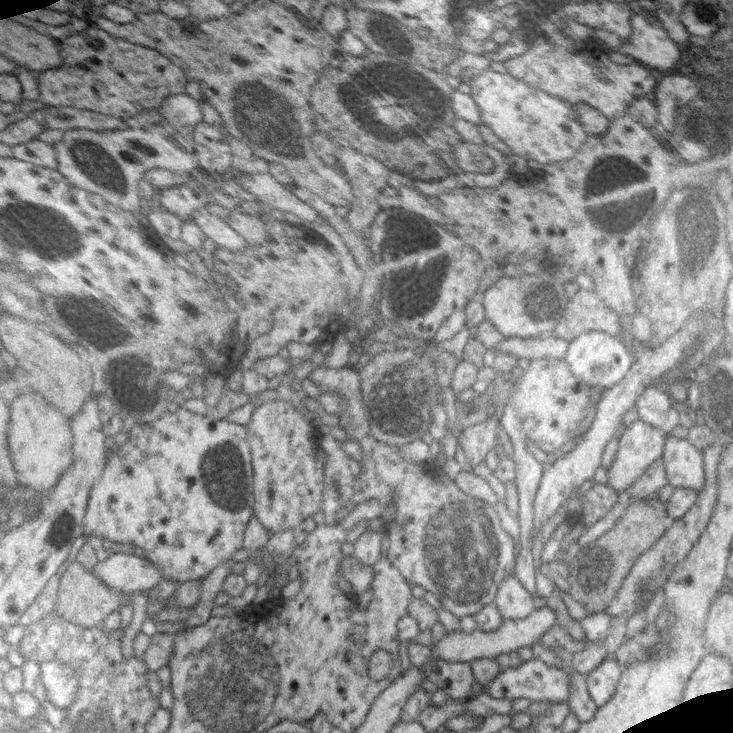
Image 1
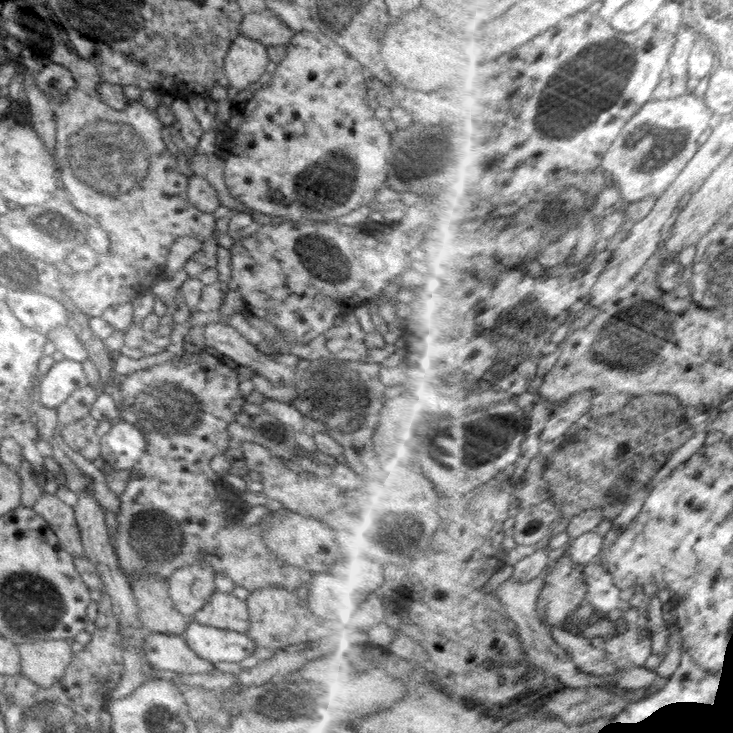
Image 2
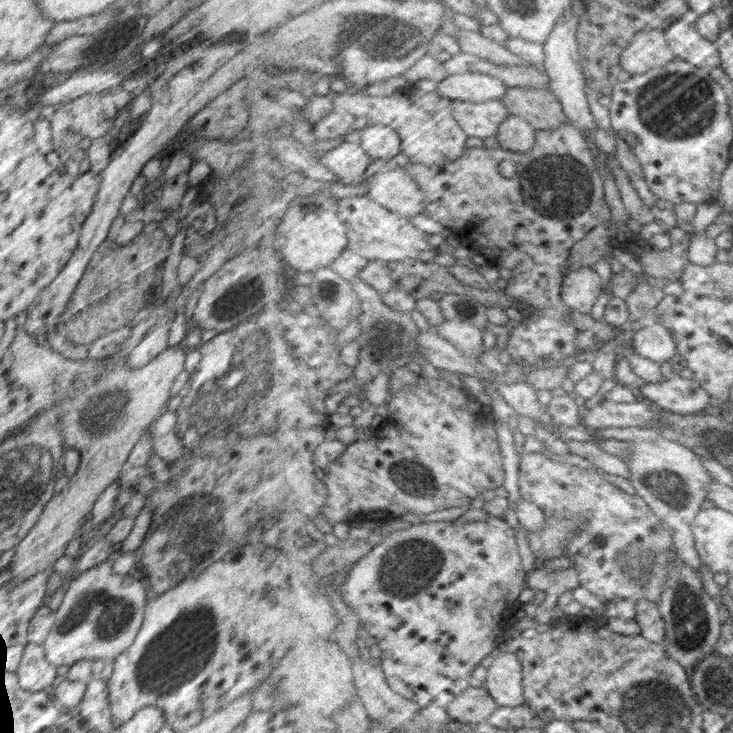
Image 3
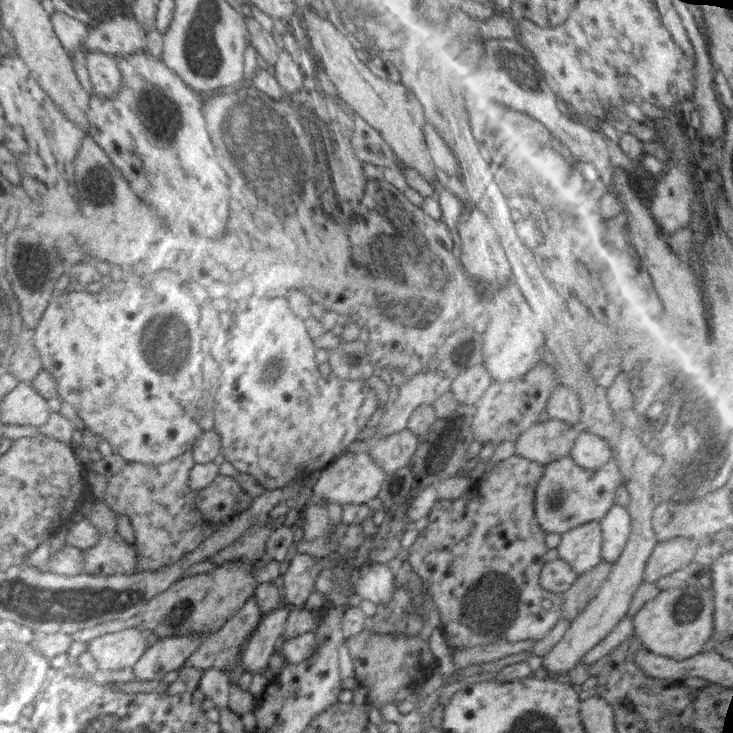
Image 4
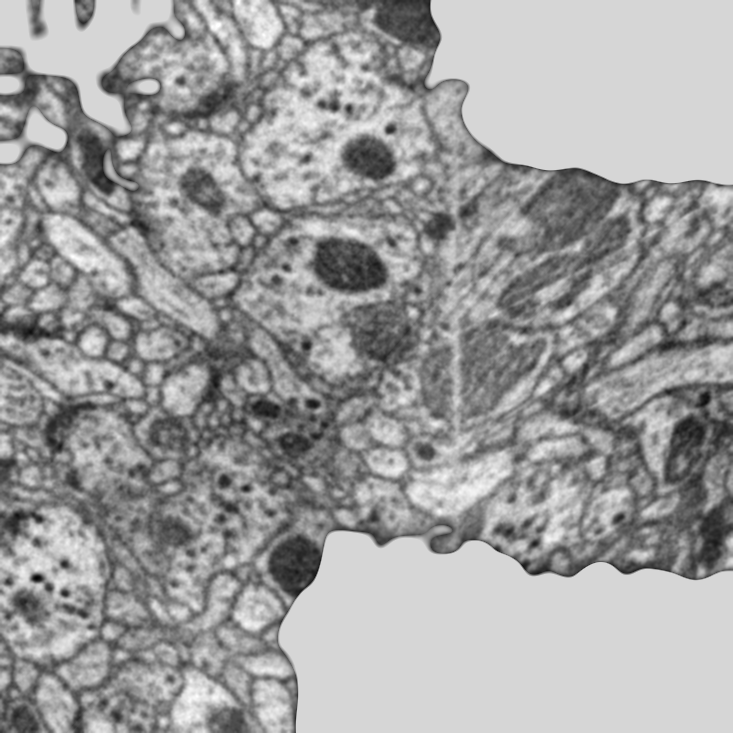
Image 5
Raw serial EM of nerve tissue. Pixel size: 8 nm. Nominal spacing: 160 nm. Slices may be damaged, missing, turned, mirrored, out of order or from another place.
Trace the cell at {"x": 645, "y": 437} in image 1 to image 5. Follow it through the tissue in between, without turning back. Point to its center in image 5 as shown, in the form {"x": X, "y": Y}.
{"x": 256, "y": 607}

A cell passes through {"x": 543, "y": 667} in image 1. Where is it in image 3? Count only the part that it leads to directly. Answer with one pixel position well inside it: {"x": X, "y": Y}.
{"x": 655, "y": 342}

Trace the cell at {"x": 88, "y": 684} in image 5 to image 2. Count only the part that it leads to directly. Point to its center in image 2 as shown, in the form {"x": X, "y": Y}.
{"x": 44, "y": 662}

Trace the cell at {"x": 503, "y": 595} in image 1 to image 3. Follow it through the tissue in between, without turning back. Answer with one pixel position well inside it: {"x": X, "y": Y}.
{"x": 579, "y": 290}

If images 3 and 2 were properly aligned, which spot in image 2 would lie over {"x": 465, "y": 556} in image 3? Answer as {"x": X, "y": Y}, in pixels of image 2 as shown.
{"x": 282, "y": 176}

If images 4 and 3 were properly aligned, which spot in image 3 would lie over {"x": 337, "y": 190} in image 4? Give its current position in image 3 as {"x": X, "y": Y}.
{"x": 201, "y": 457}

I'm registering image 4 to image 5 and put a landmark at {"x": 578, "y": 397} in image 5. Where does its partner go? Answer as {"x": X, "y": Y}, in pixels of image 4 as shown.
{"x": 450, "y": 176}

